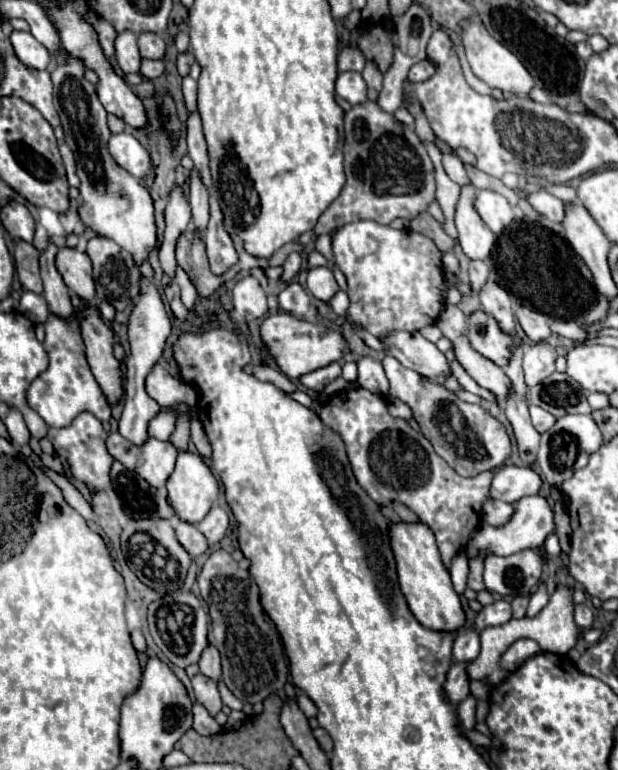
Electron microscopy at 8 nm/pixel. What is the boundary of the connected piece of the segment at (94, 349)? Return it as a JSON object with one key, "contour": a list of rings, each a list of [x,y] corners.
{"contour":[[[76,294],[72,296],[72,306],[78,310],[80,326],[82,326],[82,340],[86,346],[86,360],[90,364],[90,370],[100,384],[102,392],[106,394],[108,402],[114,404],[122,396],[120,386],[120,362],[112,354],[114,334],[100,318],[100,312],[96,306],[84,304],[82,298]]]}

